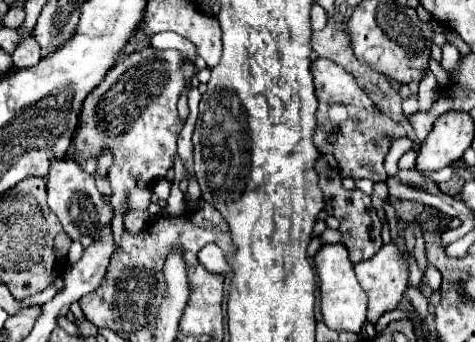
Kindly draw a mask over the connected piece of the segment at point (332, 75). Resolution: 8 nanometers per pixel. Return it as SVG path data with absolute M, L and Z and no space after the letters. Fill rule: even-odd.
M315 59L311 63L311 73L315 79L315 93L319 99L317 129L313 135L319 153L331 153L337 159L341 177L371 179L373 183L387 181L383 159L389 153L393 139L407 135L403 125L395 123L393 119L387 119L387 115L377 111L367 93L357 85L355 77L349 71L343 71L343 67L339 67L337 63L331 63L329 59ZM333 105L341 105L347 111L347 115L343 113L341 117L331 119L329 107Z

